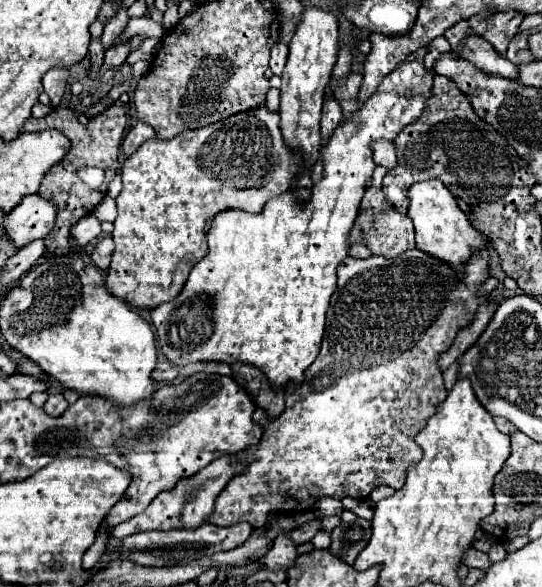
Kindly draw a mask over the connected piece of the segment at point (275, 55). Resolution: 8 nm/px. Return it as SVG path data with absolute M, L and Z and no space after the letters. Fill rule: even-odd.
M277 43L273 49L271 49L271 71L275 75L281 75L283 67L285 67L285 61L287 61L287 45L285 43Z

